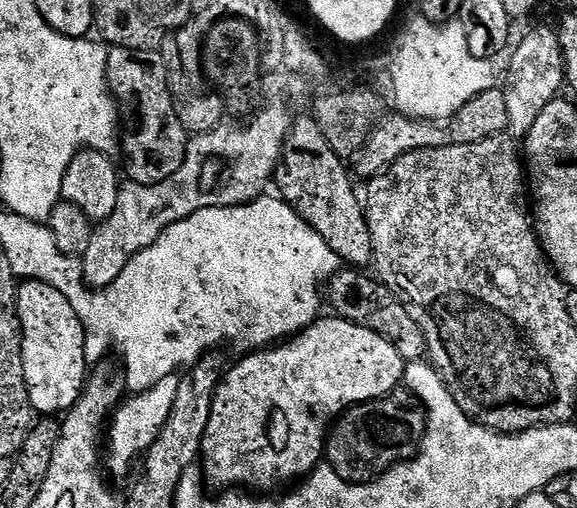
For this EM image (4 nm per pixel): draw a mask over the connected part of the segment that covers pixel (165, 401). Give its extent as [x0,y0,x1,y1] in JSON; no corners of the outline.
[107,374,181,476]

